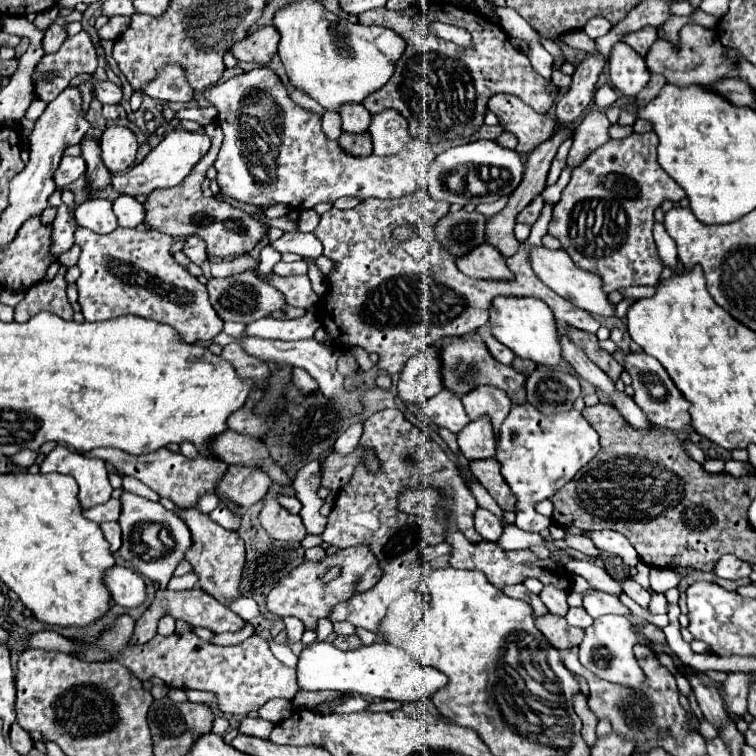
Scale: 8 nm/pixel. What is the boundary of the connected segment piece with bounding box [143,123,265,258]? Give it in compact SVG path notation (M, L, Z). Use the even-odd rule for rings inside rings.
M209 123L205 127L205 133L211 137L211 149L203 155L203 159L193 167L193 171L177 187L157 189L147 197L147 201L143 203L145 211L147 211L145 223L149 223L151 229L169 233L173 237L199 235L207 243L207 253L215 258L223 257L223 254L251 251L265 233L261 223L251 219L247 213L227 205L227 203L221 203L217 199L205 199L201 193L201 183L205 179L205 171L208 171L215 163L215 157L219 153L221 141L223 141L223 133L215 123Z

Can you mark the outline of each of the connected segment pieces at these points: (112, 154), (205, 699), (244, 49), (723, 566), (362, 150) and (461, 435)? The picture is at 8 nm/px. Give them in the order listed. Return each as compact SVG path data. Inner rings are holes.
M111 125L101 135L101 159L105 159L111 173L127 171L135 161L137 149L137 135L129 127Z
M188 690L185 691L188 701L195 703L216 703L217 698L215 694L211 692L199 691L199 690Z
M265 25L259 27L255 33L249 33L243 41L235 43L231 47L231 53L239 61L253 61L257 65L267 65L271 57L277 53L277 43L279 43L279 33L275 27Z
M725 555L725 557L721 557L721 561L717 561L715 575L717 577L723 577L723 579L737 581L737 579L749 577L751 571L753 571L753 565L751 563L739 561L735 555Z
M343 131L339 137L339 145L343 149L347 149L347 153L353 153L353 155L369 155L369 151L373 151L369 133L347 133L347 131Z
M479 417L477 421L467 423L459 433L457 433L457 443L463 451L463 455L473 461L473 459L487 459L493 457L495 451L495 431L493 423L489 417Z

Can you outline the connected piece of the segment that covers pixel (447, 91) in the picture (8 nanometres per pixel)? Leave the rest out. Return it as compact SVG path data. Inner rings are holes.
M417 3L403 11L391 11L387 7L365 11L359 15L359 23L393 29L407 41L407 51L399 59L393 77L379 91L369 93L363 105L371 113L387 107L397 109L407 119L409 133L417 125L421 133L433 131L433 135L443 135L443 139L469 137L483 125L487 101L495 93L517 95L537 113L547 113L555 103L555 93L547 91L545 79L531 67L527 55L515 51L503 29L479 11L453 3ZM429 21L465 27L473 37L475 51L465 51L455 43L437 39L429 31Z

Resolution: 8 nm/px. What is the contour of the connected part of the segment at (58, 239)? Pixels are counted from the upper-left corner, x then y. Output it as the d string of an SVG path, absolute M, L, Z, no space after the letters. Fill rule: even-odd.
M57 189L51 197L49 197L49 205L55 205L59 211L57 211L57 217L53 221L53 249L55 249L55 255L59 257L61 253L65 253L67 249L71 249L71 245L75 243L75 237L73 237L73 229L77 227L75 219L69 215L65 203L61 201L61 191L63 189Z

